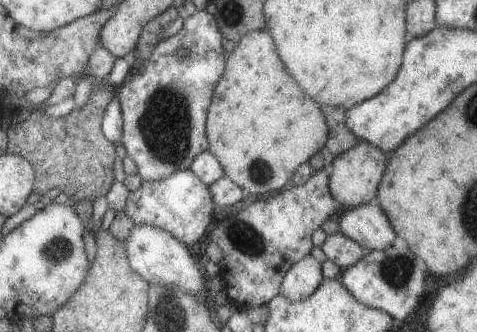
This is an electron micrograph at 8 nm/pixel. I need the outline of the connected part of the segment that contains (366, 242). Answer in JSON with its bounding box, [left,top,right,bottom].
[340,204,397,251]

